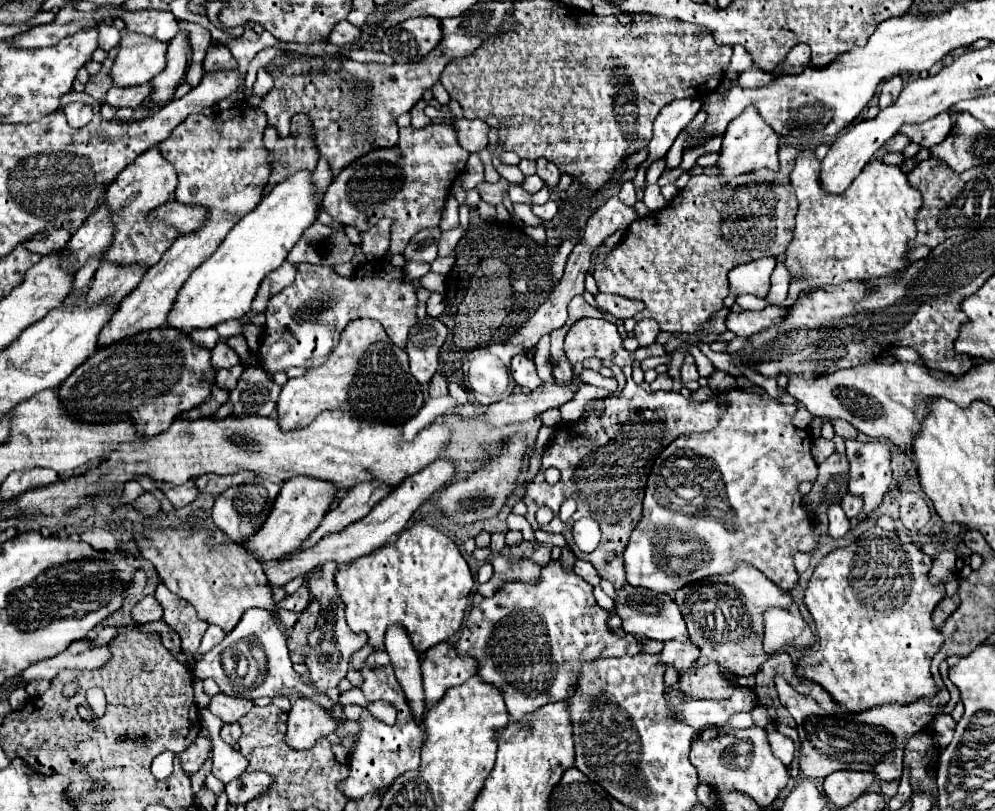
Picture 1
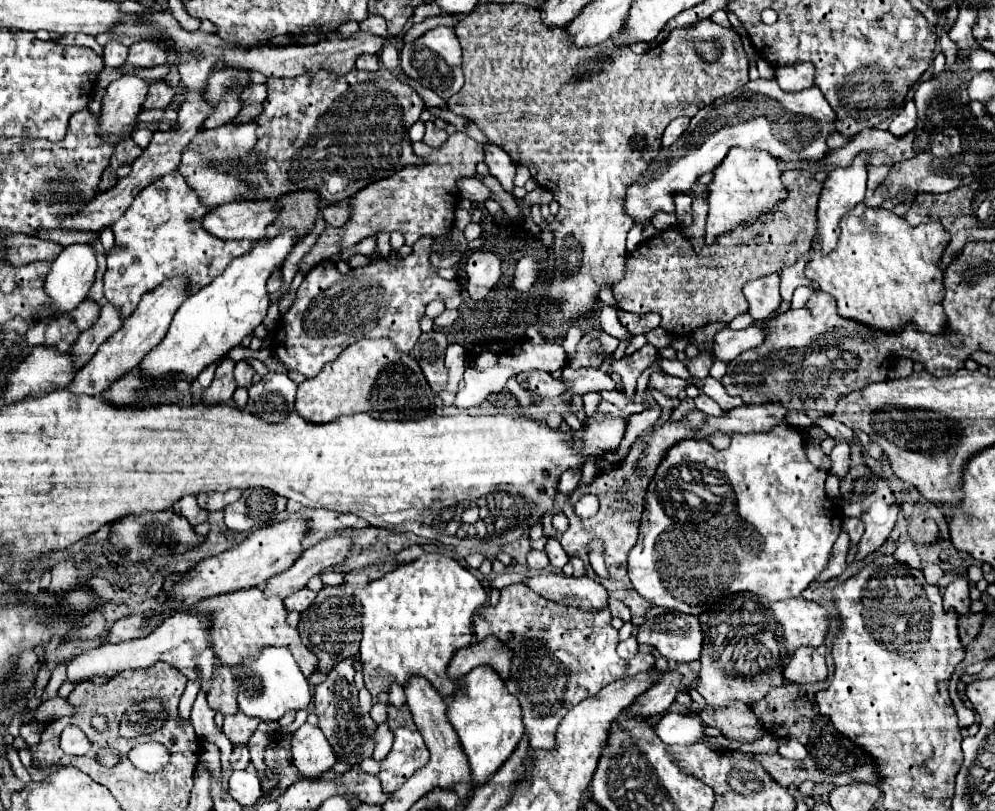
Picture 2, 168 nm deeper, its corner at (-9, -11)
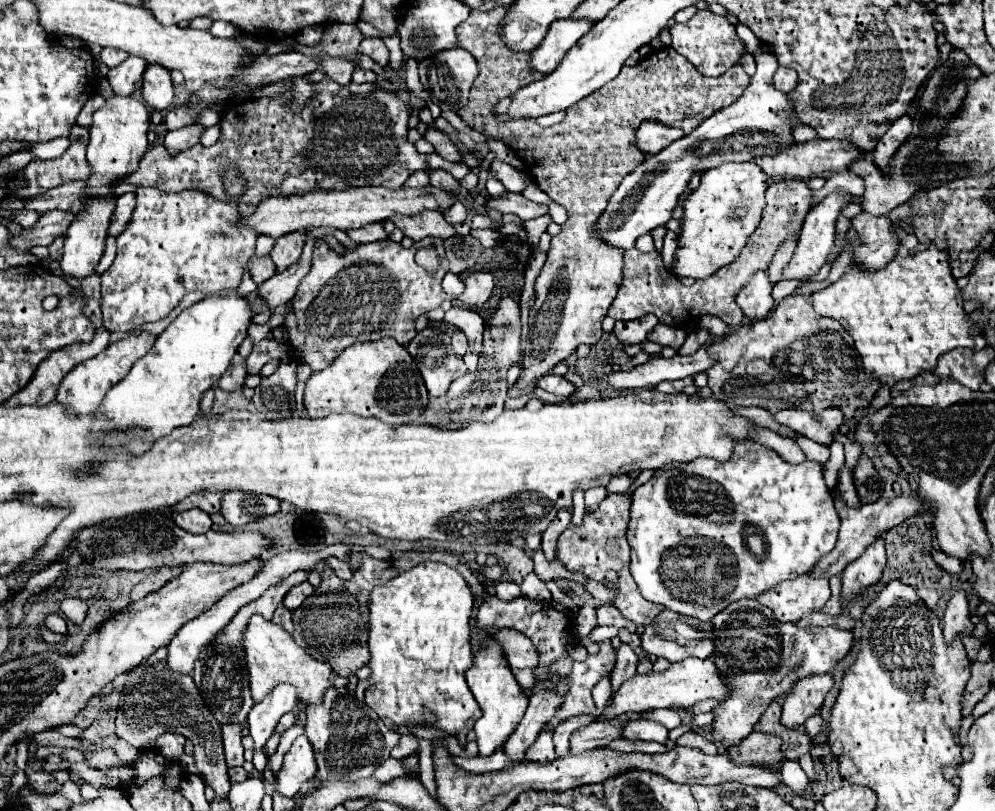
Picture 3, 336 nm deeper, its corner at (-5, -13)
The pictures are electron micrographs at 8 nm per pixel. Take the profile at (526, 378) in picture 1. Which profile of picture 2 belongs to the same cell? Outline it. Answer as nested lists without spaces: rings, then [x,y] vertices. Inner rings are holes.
[[[533,371],[529,377],[529,389],[539,397],[557,397],[565,393],[565,385],[561,379],[555,379],[551,373]]]

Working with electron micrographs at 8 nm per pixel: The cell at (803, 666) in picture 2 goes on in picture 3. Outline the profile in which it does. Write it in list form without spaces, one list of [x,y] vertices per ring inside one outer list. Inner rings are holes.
[[[829,673],[797,679],[783,701],[781,723],[789,729],[801,729],[807,717],[819,713],[819,707],[831,687],[833,677]]]

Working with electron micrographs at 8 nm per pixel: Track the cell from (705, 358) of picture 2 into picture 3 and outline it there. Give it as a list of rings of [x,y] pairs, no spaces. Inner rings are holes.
[[[691,333],[691,335],[687,335],[687,339],[685,339],[683,347],[679,349],[679,353],[681,353],[683,357],[689,357],[689,355],[693,355],[693,353],[695,353],[697,349],[699,349],[699,341],[697,341],[697,333]]]

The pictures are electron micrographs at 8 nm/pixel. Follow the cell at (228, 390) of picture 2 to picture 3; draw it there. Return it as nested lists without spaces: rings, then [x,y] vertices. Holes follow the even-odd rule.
[[[237,353],[233,357],[233,363],[229,363],[229,371],[225,371],[225,375],[221,375],[221,379],[217,381],[217,387],[223,391],[237,391],[243,387],[245,377],[247,377],[245,359]]]

